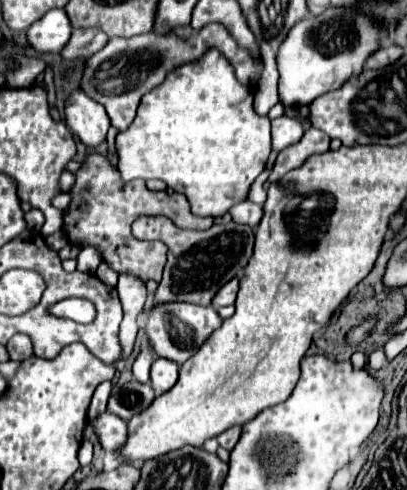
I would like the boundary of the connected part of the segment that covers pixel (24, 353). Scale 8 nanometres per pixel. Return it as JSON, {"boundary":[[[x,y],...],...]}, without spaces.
{"boundary":[[[15,334],[9,344],[7,344],[7,352],[11,356],[11,360],[27,360],[33,356],[33,346],[31,340],[25,334]]]}

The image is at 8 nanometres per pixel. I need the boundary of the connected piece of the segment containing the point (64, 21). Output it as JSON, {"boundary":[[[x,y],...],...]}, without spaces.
{"boundary":[[[51,10],[41,20],[31,24],[27,40],[37,52],[61,52],[71,38],[71,24],[65,10]]]}

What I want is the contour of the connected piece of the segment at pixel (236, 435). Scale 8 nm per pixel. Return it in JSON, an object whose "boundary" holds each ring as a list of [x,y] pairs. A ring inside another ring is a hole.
{"boundary":[[[233,426],[233,428],[229,428],[229,430],[225,430],[223,434],[217,436],[219,444],[227,450],[233,450],[233,446],[239,442],[239,438],[241,438],[241,426]]]}

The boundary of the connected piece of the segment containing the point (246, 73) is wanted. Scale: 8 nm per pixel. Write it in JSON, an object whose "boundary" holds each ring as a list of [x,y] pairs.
{"boundary":[[[213,22],[203,26],[197,34],[193,34],[187,40],[179,38],[173,32],[169,34],[151,32],[135,38],[111,38],[105,48],[101,48],[97,54],[89,58],[83,70],[81,90],[95,102],[103,104],[111,118],[111,126],[123,132],[133,122],[137,106],[145,92],[151,92],[155,86],[159,86],[165,80],[167,72],[183,64],[197,62],[211,48],[217,48],[231,62],[231,66],[235,68],[235,76],[243,86],[247,86],[249,90],[257,88],[263,72],[263,60],[255,58],[251,52],[247,52],[247,48],[237,46],[231,32],[223,24]]]}

